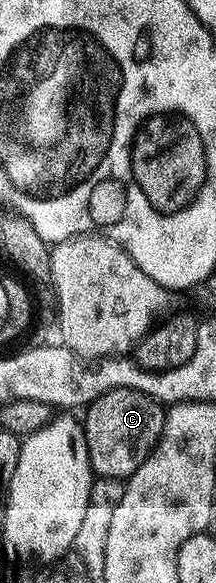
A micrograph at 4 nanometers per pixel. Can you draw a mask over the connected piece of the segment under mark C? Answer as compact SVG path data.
M116 388L104 392L96 401L85 407L84 429L90 469L98 478L125 480L154 451L166 423L163 403L149 398L144 392L132 388Z

